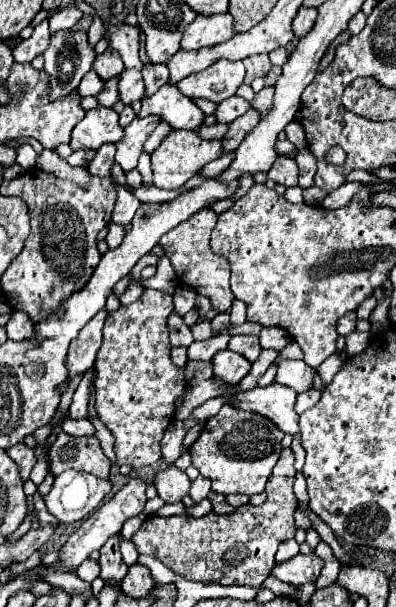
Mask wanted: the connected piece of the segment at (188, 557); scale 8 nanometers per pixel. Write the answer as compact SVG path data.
M283 449L265 485L267 501L260 506L237 507L229 515L207 513L201 519L191 519L185 515L147 517L141 529L131 537L131 541L135 543L139 553L155 555L161 563L165 563L169 569L173 569L177 575L185 579L201 583L219 583L219 585L259 587L275 565L277 545L281 541L293 539L297 531L293 519L293 513L297 511L297 499L293 495L293 481L297 471L293 463L295 463L293 451Z

